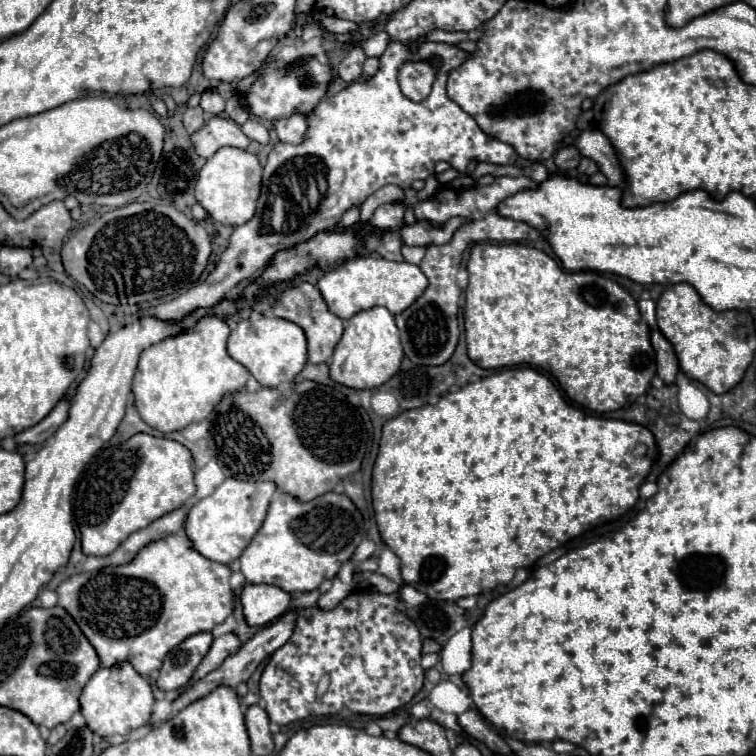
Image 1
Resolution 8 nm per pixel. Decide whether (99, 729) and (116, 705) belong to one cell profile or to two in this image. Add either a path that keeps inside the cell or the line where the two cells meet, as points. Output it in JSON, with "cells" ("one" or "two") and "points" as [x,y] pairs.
{"cells":"one","points":[[106,718]]}

